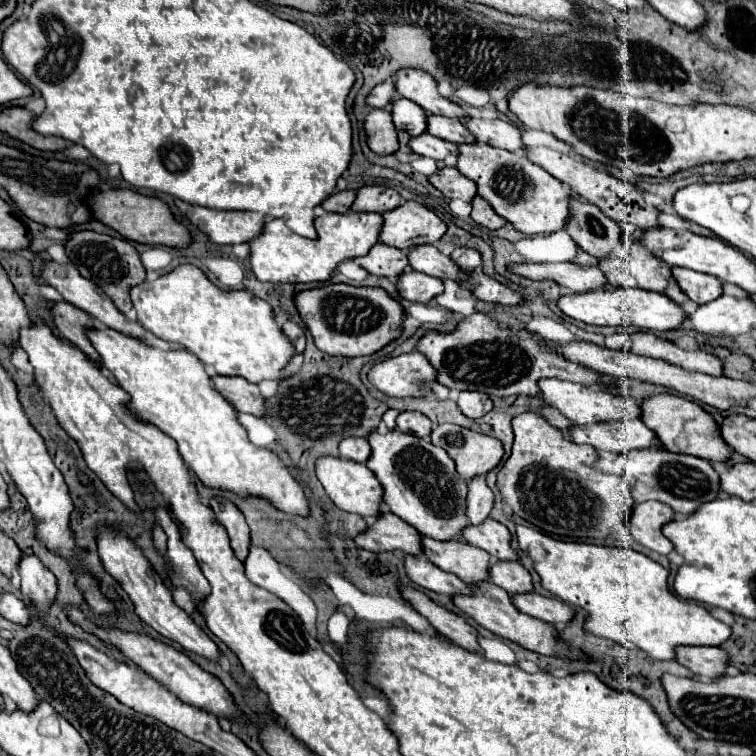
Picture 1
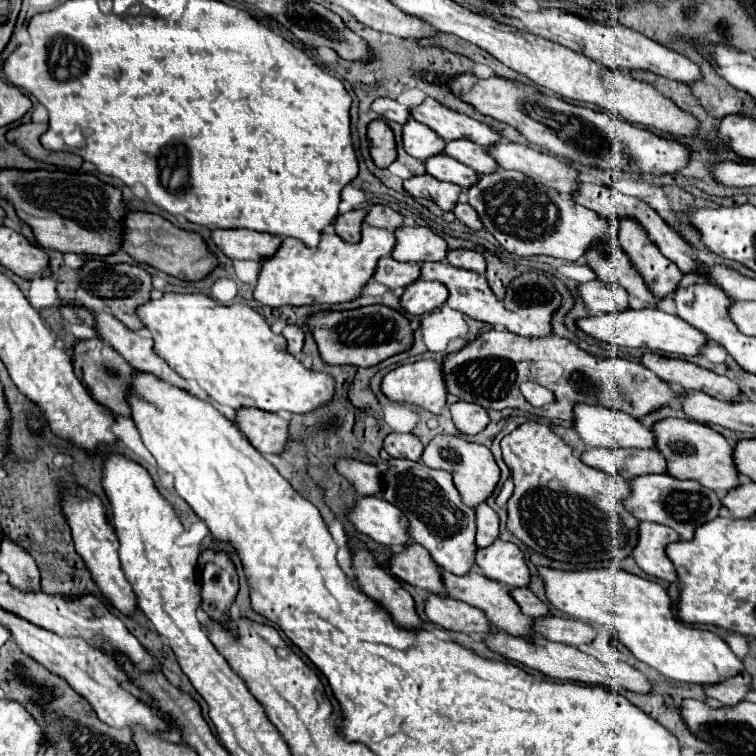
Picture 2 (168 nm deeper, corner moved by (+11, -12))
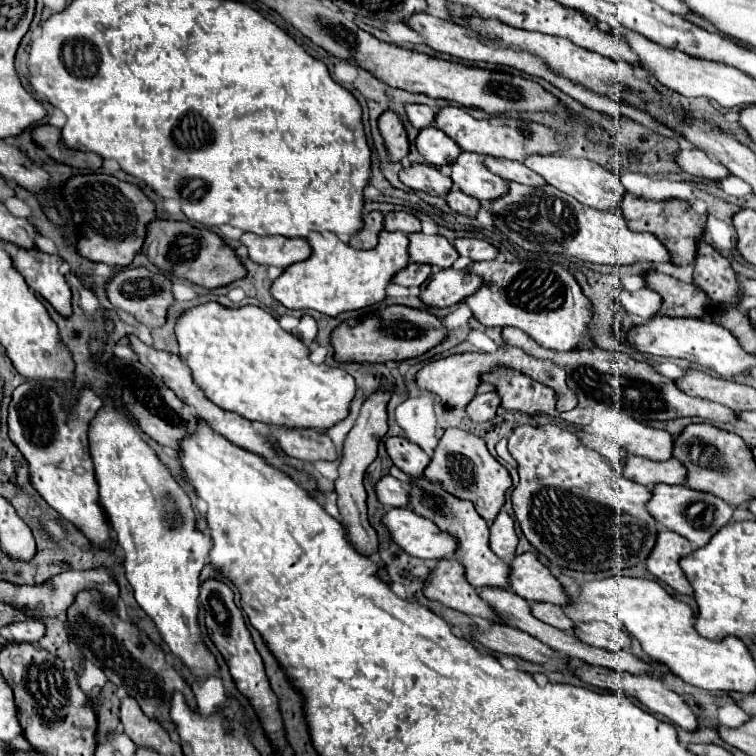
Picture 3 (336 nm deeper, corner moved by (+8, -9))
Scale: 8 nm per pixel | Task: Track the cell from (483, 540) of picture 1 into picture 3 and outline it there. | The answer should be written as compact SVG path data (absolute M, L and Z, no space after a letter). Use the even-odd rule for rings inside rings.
M534 553L514 555L514 559L510 561L508 585L516 595L528 601L548 601L554 605L568 603L562 585L536 559Z

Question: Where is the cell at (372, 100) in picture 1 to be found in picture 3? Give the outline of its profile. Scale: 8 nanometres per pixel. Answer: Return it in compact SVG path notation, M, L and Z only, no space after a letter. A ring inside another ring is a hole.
M412 103L404 105L404 111L408 115L408 121L416 129L424 129L426 125L430 125L432 123L432 115L436 115L430 107L426 107L426 105L412 105Z

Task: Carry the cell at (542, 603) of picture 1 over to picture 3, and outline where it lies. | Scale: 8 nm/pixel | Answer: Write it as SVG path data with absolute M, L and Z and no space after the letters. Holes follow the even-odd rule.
M580 623L574 627L574 635L592 647L608 649L608 651L626 651L630 649L630 635L624 629L614 629L606 623Z

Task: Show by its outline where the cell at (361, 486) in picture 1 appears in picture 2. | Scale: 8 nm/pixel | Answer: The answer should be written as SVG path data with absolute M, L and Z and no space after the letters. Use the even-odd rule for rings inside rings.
M377 496L357 500L355 508L349 510L349 520L357 532L371 536L383 546L407 546L411 542L407 516Z

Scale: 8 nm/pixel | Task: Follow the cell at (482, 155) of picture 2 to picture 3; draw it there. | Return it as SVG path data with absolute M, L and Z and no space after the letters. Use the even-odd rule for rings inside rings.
M484 157L484 165L488 171L492 171L494 175L500 175L506 181L518 181L524 185L544 185L544 179L534 173L532 169L528 169L524 163L520 161L508 161L508 159L498 159L498 157Z

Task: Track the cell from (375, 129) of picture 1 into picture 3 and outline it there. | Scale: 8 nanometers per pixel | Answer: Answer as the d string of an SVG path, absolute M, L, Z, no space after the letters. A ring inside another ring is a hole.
M392 111L382 113L378 119L378 129L384 139L390 161L396 163L396 161L404 159L408 155L408 137L406 137L406 131L404 131L398 115Z

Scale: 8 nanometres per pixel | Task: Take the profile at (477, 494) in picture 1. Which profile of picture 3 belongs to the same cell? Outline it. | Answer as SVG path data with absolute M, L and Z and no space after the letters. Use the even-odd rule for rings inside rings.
M502 509L498 517L490 523L490 549L498 557L506 557L506 555L514 555L516 545L518 545L518 537L514 533L514 521Z

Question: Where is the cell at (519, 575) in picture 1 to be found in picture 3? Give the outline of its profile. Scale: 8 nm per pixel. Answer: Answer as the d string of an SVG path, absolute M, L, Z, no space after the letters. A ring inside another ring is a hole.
M530 601L530 609L532 609L532 615L538 617L540 621L556 627L556 629L562 629L562 631L572 631L572 621L562 613L562 609L554 603L538 603L538 601Z

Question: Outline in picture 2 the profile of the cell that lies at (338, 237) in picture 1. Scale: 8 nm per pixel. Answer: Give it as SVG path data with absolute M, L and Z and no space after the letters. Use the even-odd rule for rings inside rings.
M363 224L363 240L349 244L335 232L323 232L317 248L305 246L301 240L285 238L275 256L263 260L263 268L255 288L255 300L279 308L279 306L335 306L357 300L363 294L365 284L373 278L379 258L389 256L395 248L395 234L383 228Z

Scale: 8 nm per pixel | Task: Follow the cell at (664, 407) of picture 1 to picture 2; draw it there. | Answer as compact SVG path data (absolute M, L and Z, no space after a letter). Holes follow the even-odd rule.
M665 418L653 428L657 436L657 450L667 460L667 472L679 480L697 480L705 488L717 492L729 492L739 486L739 472L733 464L733 446L711 426L679 420L679 418Z

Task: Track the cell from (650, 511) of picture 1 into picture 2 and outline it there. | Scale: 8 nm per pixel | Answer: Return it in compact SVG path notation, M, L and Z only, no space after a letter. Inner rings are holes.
M641 522L639 542L633 550L633 558L643 572L667 582L675 582L677 580L675 566L665 554L667 544L671 542L679 542L679 536L677 532L673 532L673 528L655 522Z

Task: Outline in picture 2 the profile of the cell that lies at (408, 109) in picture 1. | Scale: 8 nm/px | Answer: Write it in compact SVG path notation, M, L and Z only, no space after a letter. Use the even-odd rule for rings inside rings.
M409 120L403 126L403 146L405 152L417 160L427 160L429 156L437 156L443 154L445 148L445 140L441 140L431 128L427 128L425 124L417 122L417 120Z

